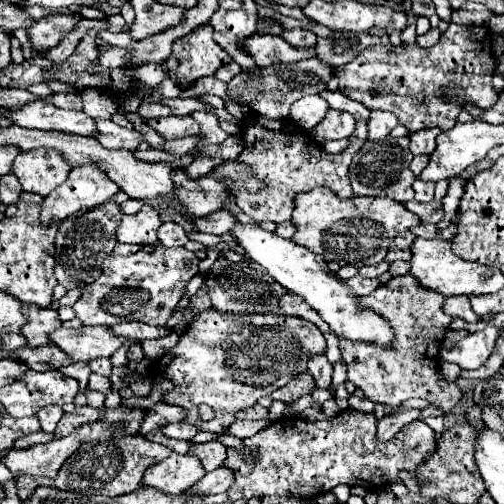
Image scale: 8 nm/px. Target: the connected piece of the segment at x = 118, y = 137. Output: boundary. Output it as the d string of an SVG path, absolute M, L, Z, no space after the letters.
M95 118L95 126L97 126L95 140L99 140L101 146L103 148L109 148L109 150L117 150L117 148L135 150L137 144L143 140L143 136L137 130L121 128L121 126L113 124L111 120Z

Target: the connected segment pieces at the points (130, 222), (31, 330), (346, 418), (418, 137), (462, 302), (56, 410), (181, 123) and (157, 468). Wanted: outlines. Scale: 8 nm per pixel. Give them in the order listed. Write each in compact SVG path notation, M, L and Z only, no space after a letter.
M143 206L137 214L121 218L119 230L115 230L115 238L123 244L155 244L159 226L159 214L151 206Z
M23 304L23 316L27 318L27 322L23 324L21 334L25 336L27 346L31 348L49 344L49 334L61 326L57 310L51 308L37 308Z
M347 408L333 416L331 420L323 422L309 422L303 418L279 418L271 422L271 426L259 430L259 434L245 438L243 444L247 450L257 448L257 460L247 462L239 450L227 448L227 462L223 462L229 470L235 472L235 482L227 490L229 502L235 502L239 498L249 500L257 494L279 494L279 496L295 496L295 498L313 498L319 492L329 492L337 484L349 484L349 486L363 486L367 490L387 488L387 482L399 482L399 470L411 470L423 462L423 458L431 452L435 452L435 432L421 420L415 420L407 424L393 440L381 444L375 440L377 432L377 418L373 414L363 414L353 408Z
M427 128L427 130L419 130L415 134L409 134L411 144L409 150L413 154L431 154L431 150L435 150L435 138L439 136L441 130L435 128Z
M449 296L443 304L443 310L445 310L445 314L451 314L451 316L461 318L465 322L477 322L479 320L475 316L475 312L471 310L471 304L469 304L467 296Z
M45 406L37 412L37 418L41 422L41 432L53 432L57 422L61 420L63 410L59 406Z
M175 116L151 118L151 120L145 120L145 124L151 126L165 140L183 138L183 136L195 136L199 132L199 124L191 116L185 116L185 118L175 118Z
M173 452L167 460L147 468L147 474L143 476L143 488L157 488L163 494L177 496L191 488L203 476L205 470L195 456Z

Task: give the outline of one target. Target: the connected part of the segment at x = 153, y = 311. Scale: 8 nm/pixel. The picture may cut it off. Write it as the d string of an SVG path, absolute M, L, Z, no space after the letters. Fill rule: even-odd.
M155 244L151 250L139 250L131 256L113 256L109 254L103 262L101 276L93 282L83 286L81 298L73 304L73 310L77 318L83 324L119 324L119 322L143 322L153 326L165 326L165 322L171 318L177 302L181 300L187 282L199 272L197 268L199 258L193 252L187 252L185 248L163 248L161 244Z

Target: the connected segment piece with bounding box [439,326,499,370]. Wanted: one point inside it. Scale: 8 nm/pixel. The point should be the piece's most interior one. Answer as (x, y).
(469, 353)

